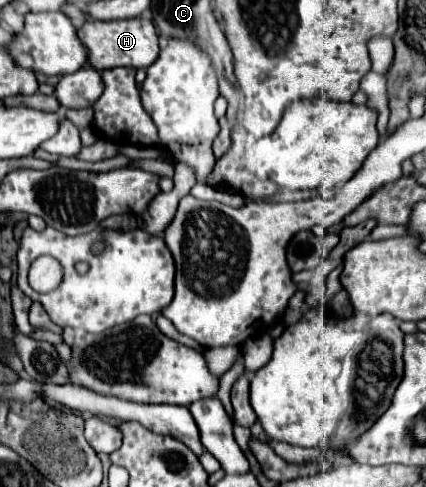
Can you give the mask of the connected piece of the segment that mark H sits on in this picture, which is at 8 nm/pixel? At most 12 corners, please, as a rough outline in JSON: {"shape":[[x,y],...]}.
{"shape":[[141,17],[85,21],[89,65],[145,69],[159,35]]}

